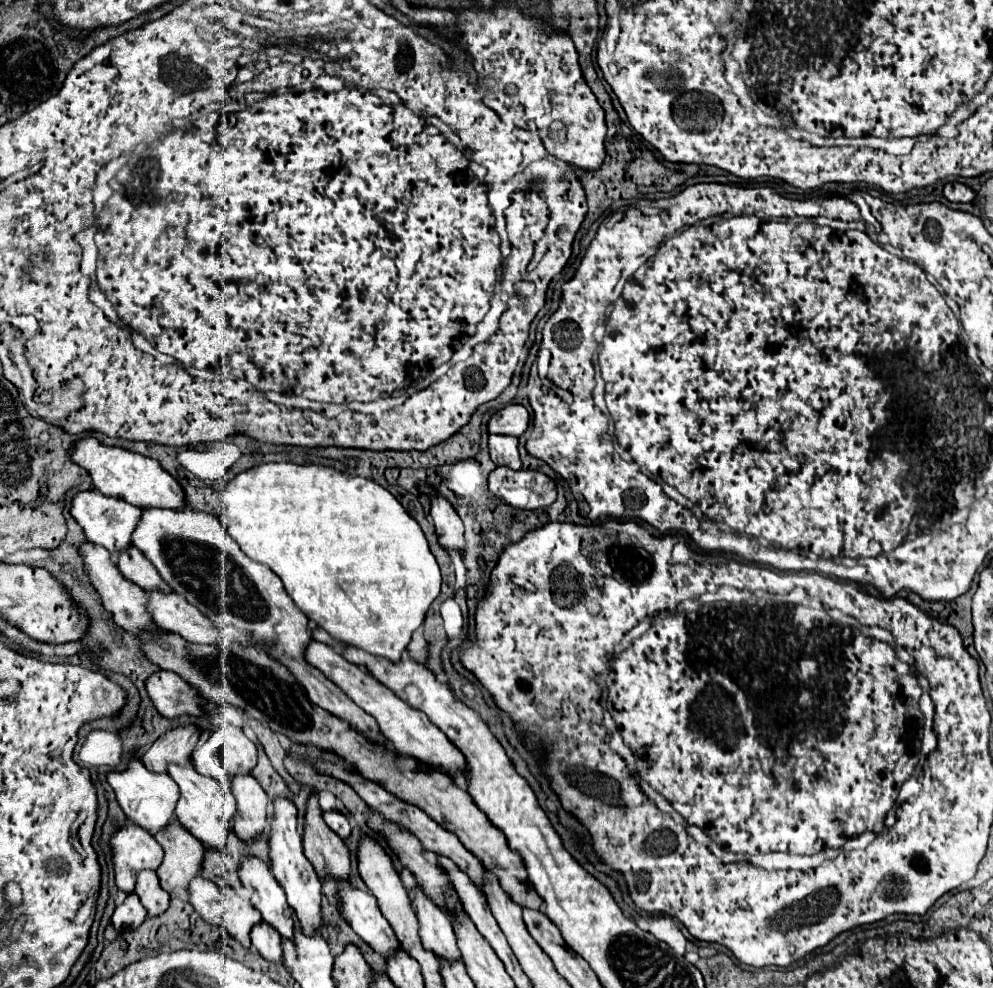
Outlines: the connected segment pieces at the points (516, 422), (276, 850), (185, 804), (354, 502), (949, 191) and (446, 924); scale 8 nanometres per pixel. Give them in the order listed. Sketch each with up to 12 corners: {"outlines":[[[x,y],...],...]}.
{"outlines":[[[508,404],[490,422],[490,434],[522,436],[530,414]],[[274,800],[272,874],[300,930],[322,930],[322,882],[302,852],[296,808]],[[172,764],[180,824],[224,852],[234,828],[230,784]],[[270,462],[228,532],[336,640],[398,662],[440,594],[380,484]],[[948,182],[944,196],[950,202],[972,202],[974,190]],[[420,888],[412,906],[420,938],[436,958],[460,962],[450,918]]]}

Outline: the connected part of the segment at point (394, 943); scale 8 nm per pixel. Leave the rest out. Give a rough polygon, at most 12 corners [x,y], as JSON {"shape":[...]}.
{"shape":[[340,882],[340,914],[378,954],[400,942],[370,892]]}

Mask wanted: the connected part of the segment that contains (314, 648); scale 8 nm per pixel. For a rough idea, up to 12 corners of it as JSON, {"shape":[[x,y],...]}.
{"shape":[[310,640],[304,660],[404,756],[460,776],[464,756],[364,668]]}

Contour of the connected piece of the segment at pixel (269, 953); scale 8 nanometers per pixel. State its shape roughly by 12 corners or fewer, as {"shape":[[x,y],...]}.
{"shape":[[264,922],[252,930],[252,946],[268,962],[282,964],[282,942]]}

